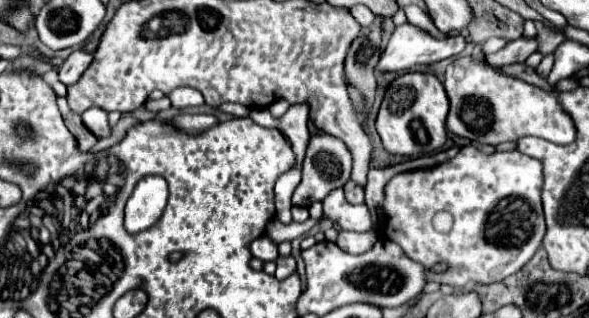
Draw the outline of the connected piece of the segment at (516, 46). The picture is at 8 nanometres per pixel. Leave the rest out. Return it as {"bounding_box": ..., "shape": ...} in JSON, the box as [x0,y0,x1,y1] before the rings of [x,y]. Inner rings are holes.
{"bounding_box":[486,37,538,65],"shape":[[[520,37],[516,41],[510,41],[504,49],[498,53],[486,55],[486,59],[494,65],[510,65],[510,63],[524,63],[528,55],[538,51],[538,37]]]}

